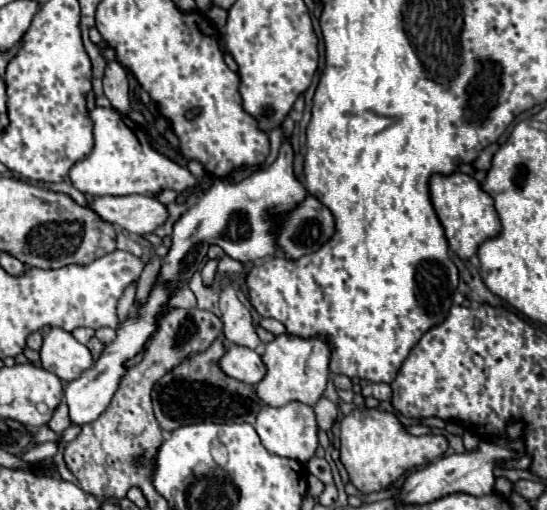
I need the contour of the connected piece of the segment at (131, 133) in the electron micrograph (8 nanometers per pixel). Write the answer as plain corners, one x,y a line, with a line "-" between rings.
96,107
90,113
90,119
94,123
92,127
94,147
90,155
76,161
76,165
72,165
68,173
72,185
78,191
86,193
88,197
102,197
102,195
122,197
134,193
156,197
164,189
172,189
180,193
198,183
188,169
176,165
168,157
154,151
152,145
148,143
144,129
138,127
134,121
126,119
126,115
118,113
116,109

